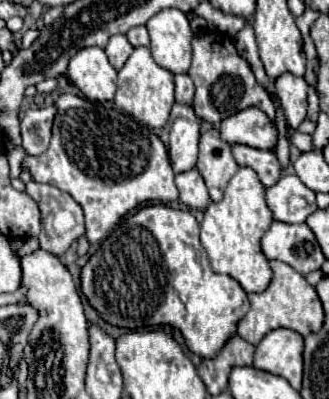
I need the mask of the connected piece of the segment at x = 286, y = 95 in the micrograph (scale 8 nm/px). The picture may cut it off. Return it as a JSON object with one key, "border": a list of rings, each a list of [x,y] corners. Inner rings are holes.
{"border":[[[282,73],[274,81],[274,85],[276,85],[280,105],[286,113],[286,121],[292,129],[296,129],[306,119],[308,85],[302,77],[296,77],[296,75],[290,75],[290,73]]]}

